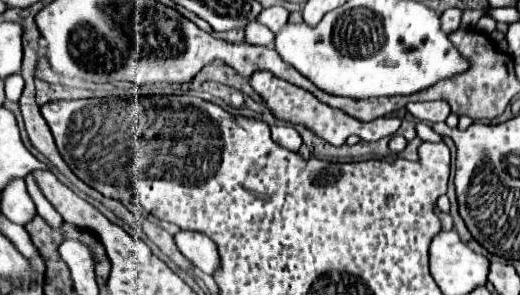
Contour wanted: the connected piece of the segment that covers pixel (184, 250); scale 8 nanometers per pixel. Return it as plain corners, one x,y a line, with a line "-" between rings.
179,230
175,236
175,246
179,248
179,252
189,258
197,268
201,268
207,274
213,274
217,270
219,264
219,252
215,242
195,230

